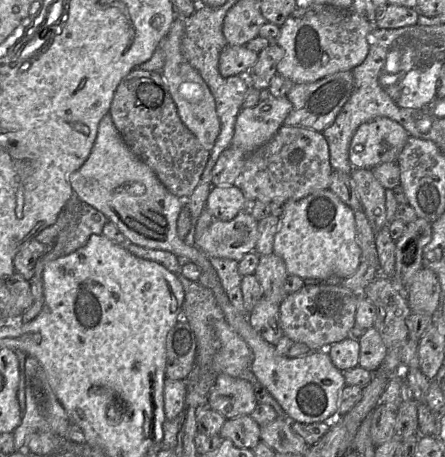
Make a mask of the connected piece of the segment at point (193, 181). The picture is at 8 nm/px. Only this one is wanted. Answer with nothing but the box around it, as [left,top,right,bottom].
[109,69,210,198]

